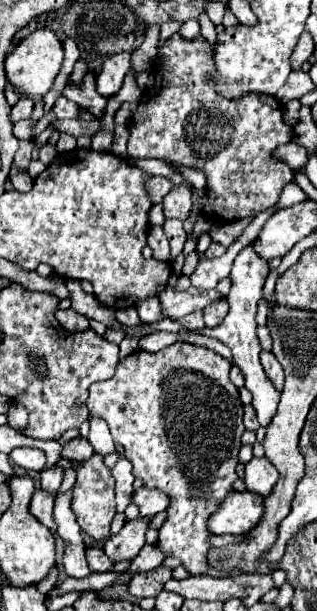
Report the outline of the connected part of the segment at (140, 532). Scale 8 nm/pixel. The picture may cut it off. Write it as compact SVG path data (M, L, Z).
M149 519L125 521L125 525L121 527L121 531L119 531L117 535L111 535L111 537L105 541L105 545L103 545L105 555L107 555L113 563L135 559L137 553L141 551L141 547L145 545L147 523L149 523Z

